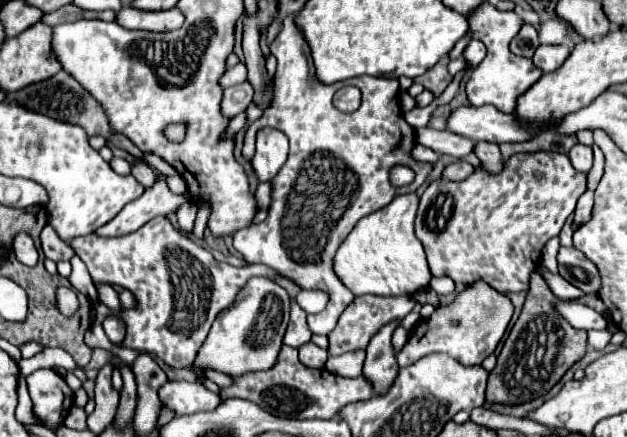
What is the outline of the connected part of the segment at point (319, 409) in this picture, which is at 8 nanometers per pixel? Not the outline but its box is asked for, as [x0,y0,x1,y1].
[222,345,372,419]

